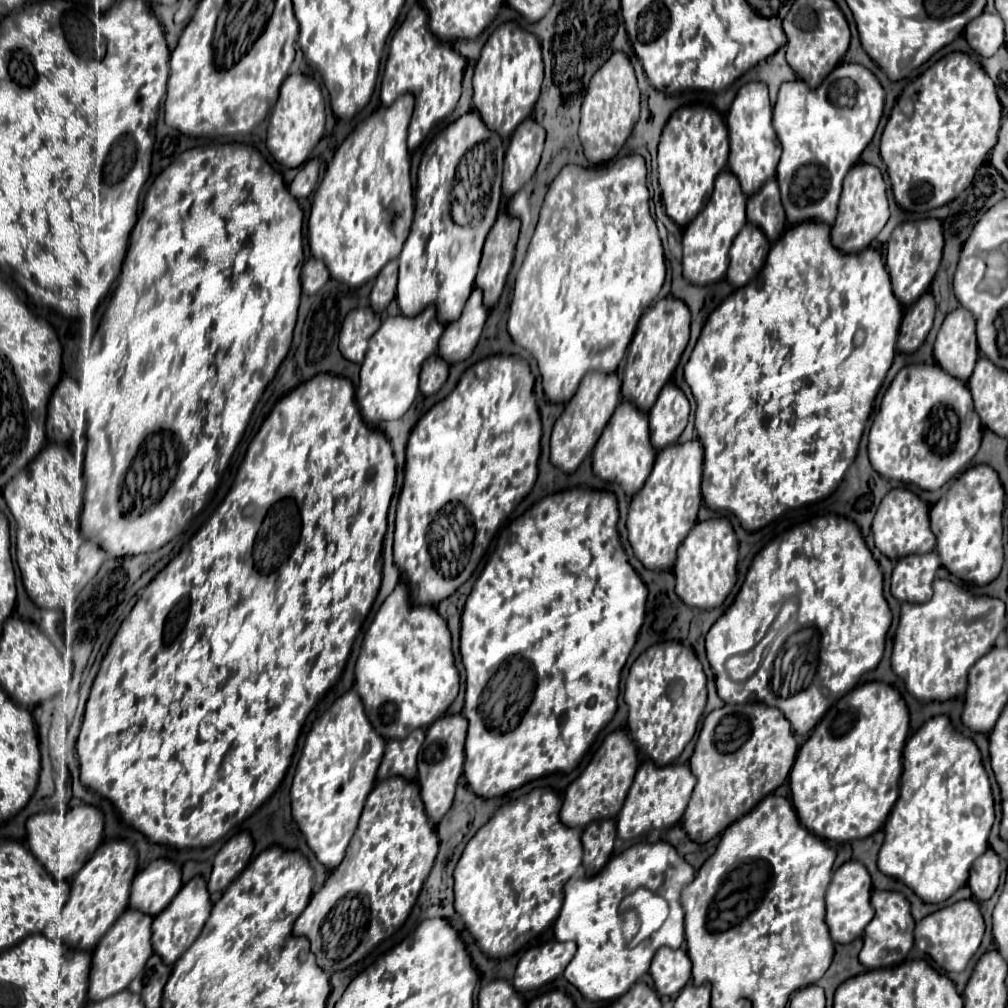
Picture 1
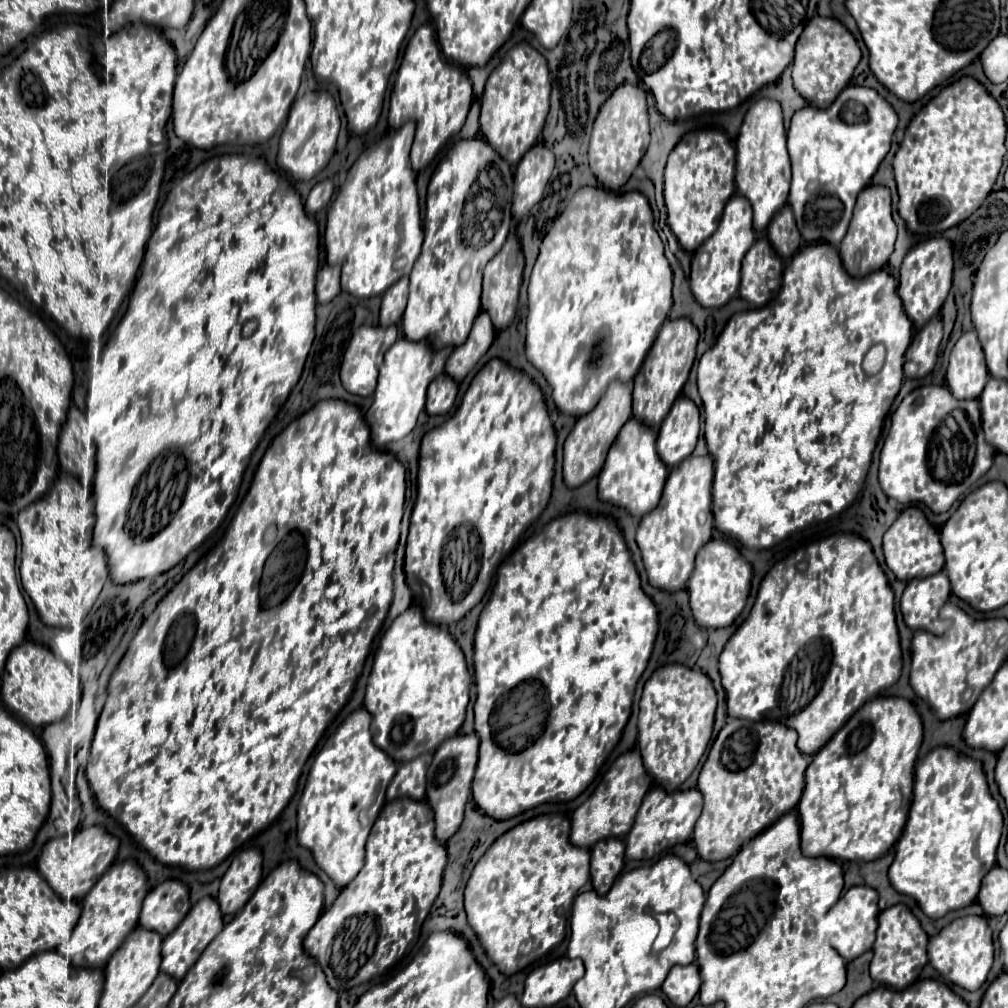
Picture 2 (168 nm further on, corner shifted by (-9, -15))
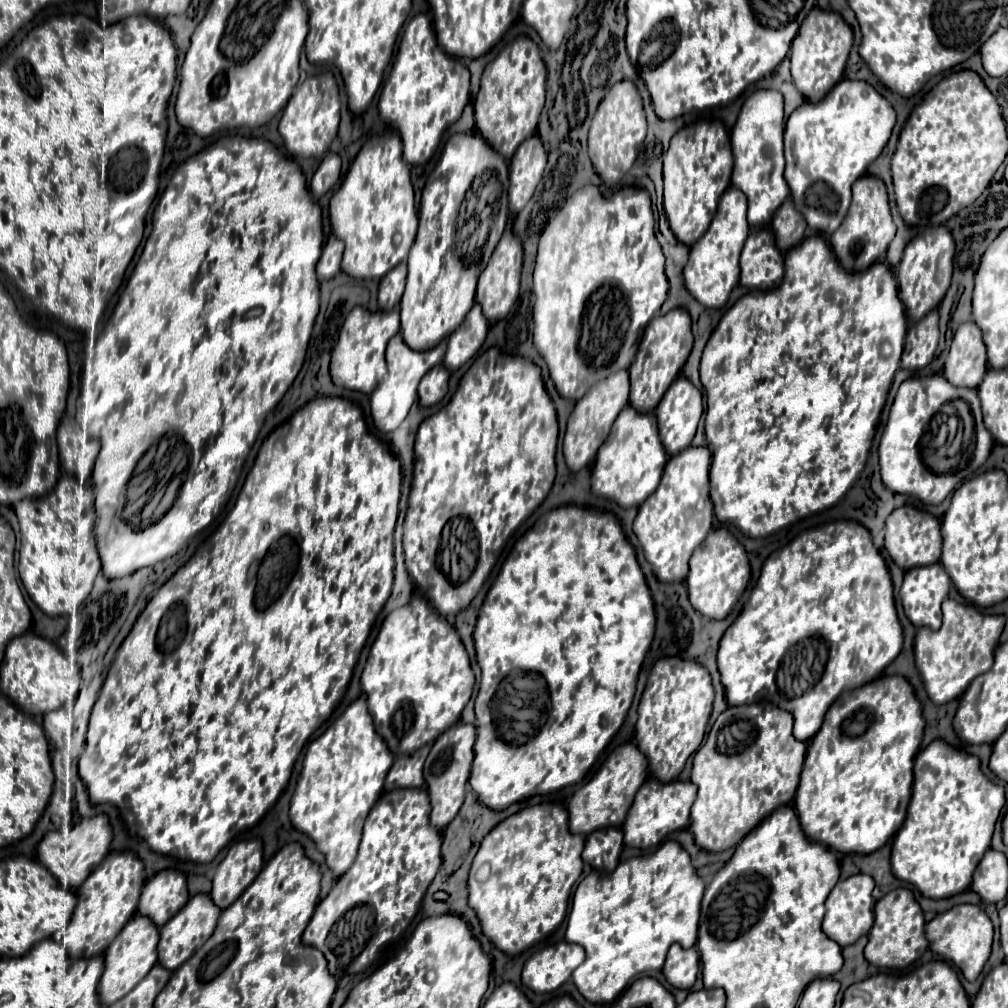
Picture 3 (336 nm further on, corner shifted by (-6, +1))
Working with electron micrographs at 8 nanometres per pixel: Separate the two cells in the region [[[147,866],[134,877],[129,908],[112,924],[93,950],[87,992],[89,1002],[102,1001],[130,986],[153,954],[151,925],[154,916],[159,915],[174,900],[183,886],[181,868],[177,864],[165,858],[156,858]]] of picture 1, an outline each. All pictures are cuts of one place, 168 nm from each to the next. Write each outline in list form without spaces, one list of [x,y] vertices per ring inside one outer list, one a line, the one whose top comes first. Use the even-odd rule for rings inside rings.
[[[156,858],[147,866],[146,869],[138,871],[134,877],[129,897],[129,908],[142,911],[142,913],[154,918],[155,915],[159,915],[174,900],[174,897],[180,891],[183,886],[182,873],[177,864],[165,858]]]
[[[126,908],[121,917],[102,936],[92,954],[87,992],[89,1002],[102,1001],[119,991],[124,991],[146,966],[149,957],[153,954],[152,921],[152,916],[136,909]]]

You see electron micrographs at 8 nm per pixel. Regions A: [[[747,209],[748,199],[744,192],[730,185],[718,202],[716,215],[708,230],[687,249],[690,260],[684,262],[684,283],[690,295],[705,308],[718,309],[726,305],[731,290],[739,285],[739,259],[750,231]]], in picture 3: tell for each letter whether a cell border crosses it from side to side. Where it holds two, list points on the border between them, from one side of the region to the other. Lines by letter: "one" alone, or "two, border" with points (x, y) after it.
A: one

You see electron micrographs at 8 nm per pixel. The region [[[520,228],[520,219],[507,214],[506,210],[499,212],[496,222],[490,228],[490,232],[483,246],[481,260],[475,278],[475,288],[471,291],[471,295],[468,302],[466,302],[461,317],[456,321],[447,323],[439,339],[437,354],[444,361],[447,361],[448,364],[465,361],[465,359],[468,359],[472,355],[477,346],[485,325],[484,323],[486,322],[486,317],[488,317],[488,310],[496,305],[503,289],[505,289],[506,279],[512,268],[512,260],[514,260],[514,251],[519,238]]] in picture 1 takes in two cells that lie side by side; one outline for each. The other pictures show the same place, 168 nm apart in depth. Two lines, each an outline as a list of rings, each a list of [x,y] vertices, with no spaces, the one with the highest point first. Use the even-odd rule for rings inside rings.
[[[501,210],[485,239],[475,287],[483,291],[483,302],[487,310],[496,305],[505,289],[520,228],[520,219]]]
[[[479,287],[473,288],[461,317],[445,326],[437,347],[438,356],[448,364],[468,359],[478,344],[488,312],[483,291]]]

